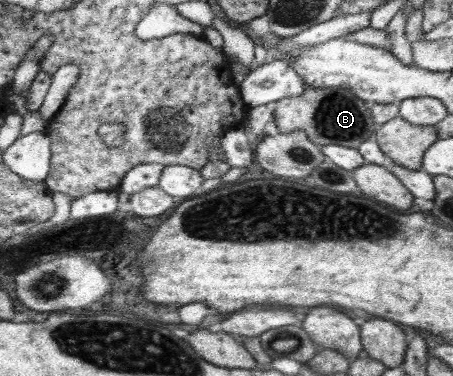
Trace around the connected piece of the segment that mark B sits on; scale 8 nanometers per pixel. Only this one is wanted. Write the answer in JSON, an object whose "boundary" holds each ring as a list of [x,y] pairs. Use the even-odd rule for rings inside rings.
{"boundary":[[[306,83],[300,95],[284,97],[275,102],[273,120],[280,133],[302,130],[307,133],[310,141],[320,146],[336,144],[358,149],[358,145],[374,137],[376,131],[369,104],[356,97],[349,89],[315,88]]]}

